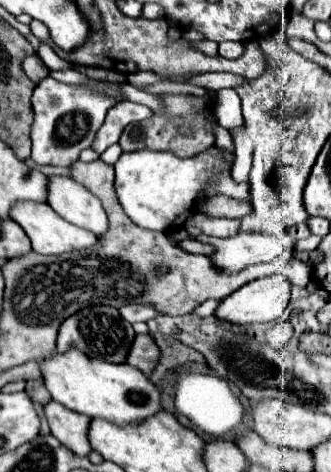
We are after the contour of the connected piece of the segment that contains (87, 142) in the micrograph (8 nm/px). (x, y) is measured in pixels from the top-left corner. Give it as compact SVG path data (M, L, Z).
M54 77L42 79L32 95L32 159L38 165L70 167L74 161L78 161L80 151L88 149L94 143L94 135L104 123L106 111L120 99L122 97L116 97L114 91L96 95L96 91L78 85L66 85L56 81Z

